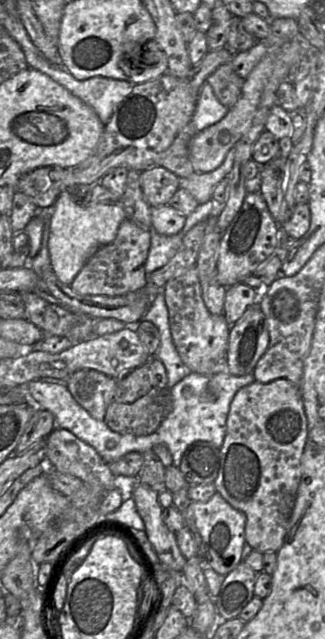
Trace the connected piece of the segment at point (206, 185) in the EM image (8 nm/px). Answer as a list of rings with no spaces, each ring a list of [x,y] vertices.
[[[235,147],[231,148],[222,164],[208,173],[196,173],[180,179],[180,187],[186,189],[196,199],[198,204],[211,200],[215,186],[230,173],[234,159]]]

